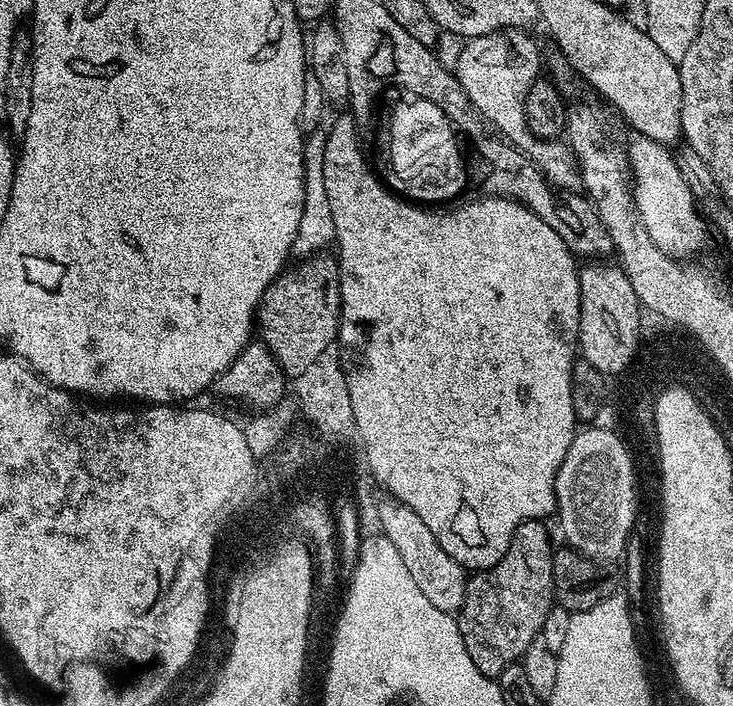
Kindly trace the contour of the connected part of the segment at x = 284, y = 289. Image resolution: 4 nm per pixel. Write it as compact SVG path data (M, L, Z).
M308 256L297 268L289 267L264 291L258 309L258 336L289 377L302 374L336 328L337 292L335 265Z

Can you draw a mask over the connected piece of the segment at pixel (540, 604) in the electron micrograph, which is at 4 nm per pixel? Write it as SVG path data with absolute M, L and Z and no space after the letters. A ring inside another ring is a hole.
M527 520L514 530L514 538L510 538L510 546L506 554L497 564L477 571L469 579L466 586L466 598L462 602L455 617L462 641L474 666L486 676L499 678L506 666L517 663L525 654L542 630L546 622L546 614L554 607L552 591L552 554L554 543L548 537L547 523L544 520Z

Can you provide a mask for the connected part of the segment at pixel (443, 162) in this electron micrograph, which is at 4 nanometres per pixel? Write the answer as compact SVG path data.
M420 98L416 104L404 104L388 120L388 169L382 172L389 189L397 196L424 206L440 206L443 200L452 200L466 188L466 156L460 153L458 133L449 118L434 102Z

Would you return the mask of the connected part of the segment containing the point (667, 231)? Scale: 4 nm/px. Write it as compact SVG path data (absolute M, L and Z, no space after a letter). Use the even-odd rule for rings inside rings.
M642 135L627 145L632 200L642 218L646 234L667 256L692 258L708 244L710 225L697 208L697 202L678 168L673 153L667 147Z

